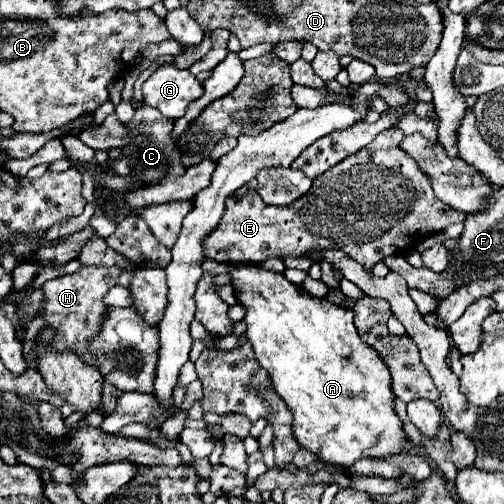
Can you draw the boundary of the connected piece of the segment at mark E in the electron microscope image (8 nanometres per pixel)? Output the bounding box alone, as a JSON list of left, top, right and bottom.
[205,128,467,270]

